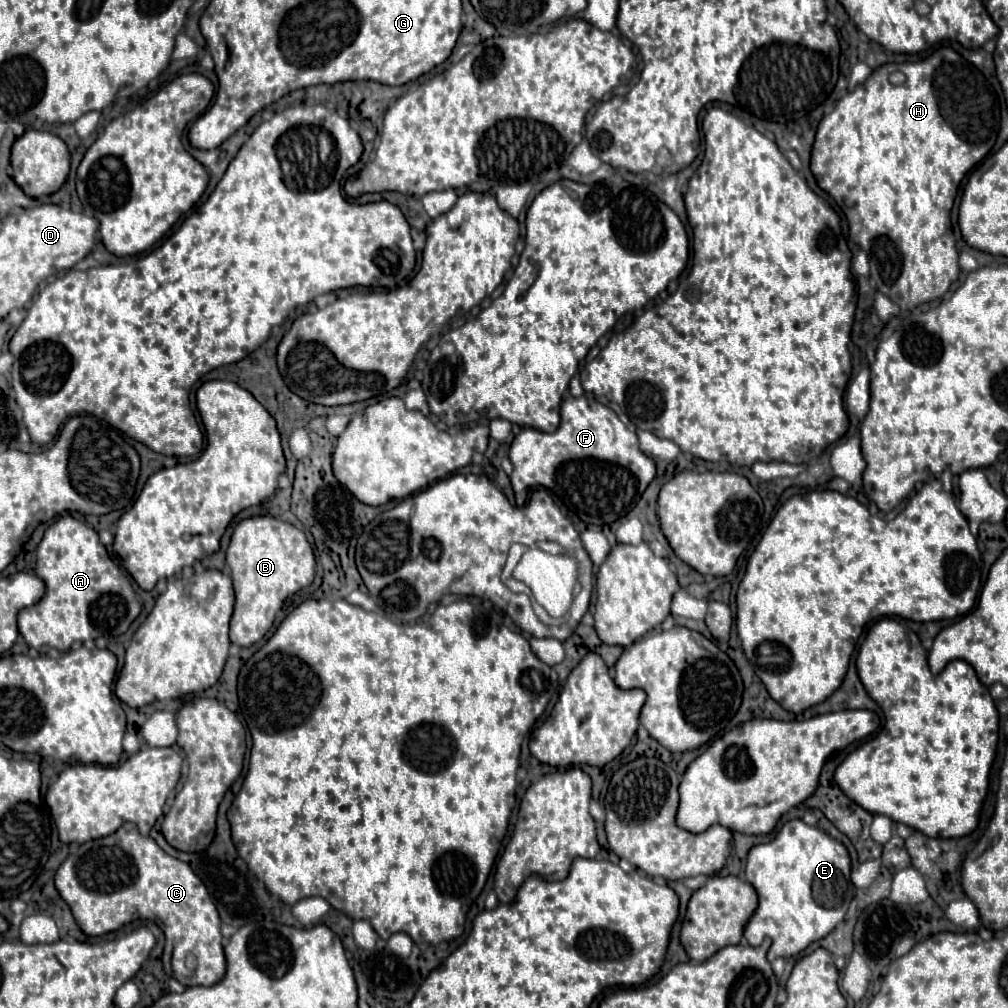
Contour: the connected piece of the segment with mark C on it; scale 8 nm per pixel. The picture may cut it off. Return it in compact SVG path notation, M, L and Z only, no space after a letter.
M123 823L115 833L93 839L87 843L81 843L75 853L69 853L69 857L61 863L61 867L55 873L55 887L59 895L69 905L75 921L79 923L81 931L85 935L105 935L109 931L115 931L131 921L131 915L137 917L153 917L163 927L167 927L169 933L173 933L173 957L171 967L173 975L179 983L191 987L191 985L215 985L221 981L225 973L225 957L223 957L223 937L219 931L221 919L219 913L203 885L203 881L193 873L193 869L167 855L151 837L143 837L137 831L135 823Z

